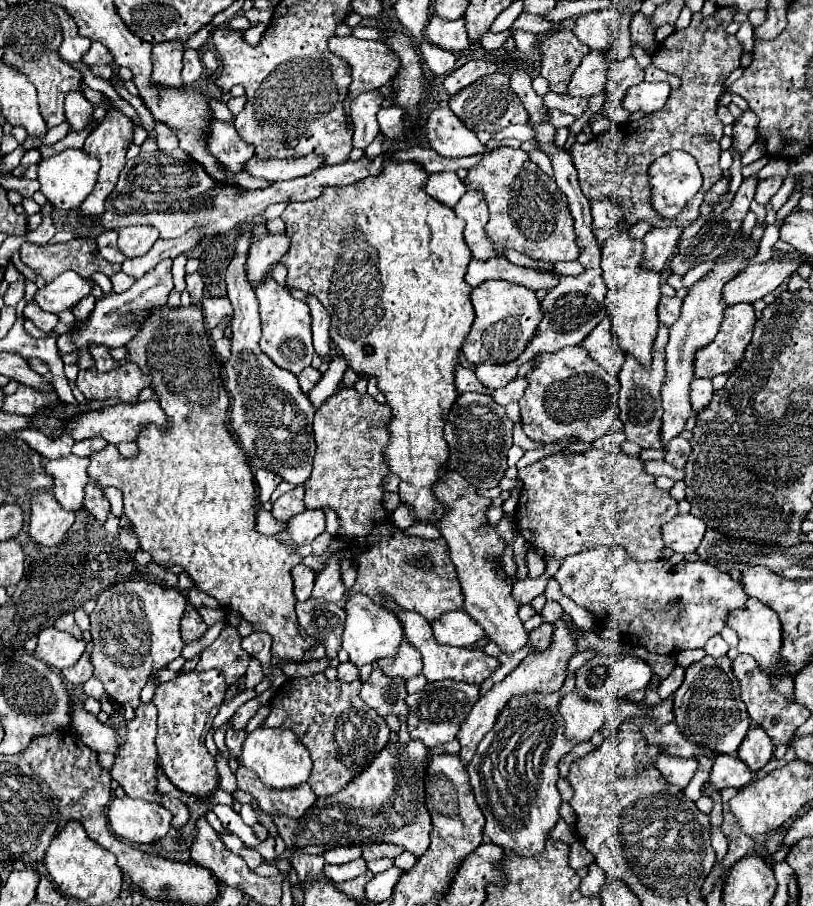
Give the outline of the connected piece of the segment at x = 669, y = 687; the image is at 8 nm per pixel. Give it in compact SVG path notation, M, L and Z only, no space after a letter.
M676 667L666 679L662 679L662 683L660 683L660 687L658 687L658 695L662 697L662 699L668 699L676 689L678 689L678 685L684 681L684 669L682 667Z

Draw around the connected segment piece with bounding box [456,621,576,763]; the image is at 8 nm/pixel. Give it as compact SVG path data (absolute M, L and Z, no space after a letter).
M556 621L552 645L550 645L546 651L538 653L536 657L528 655L510 675L506 675L502 681L494 683L492 689L490 689L488 693L484 693L484 695L478 699L478 703L472 707L468 719L464 721L464 725L460 727L460 733L458 733L458 737L456 737L456 739L460 741L460 745L462 745L460 757L462 757L466 763L474 757L478 743L480 743L482 737L494 727L496 717L502 713L502 709L508 705L508 701L510 701L512 697L520 697L520 695L528 695L528 693L556 693L556 691L562 687L564 679L566 679L568 659L570 659L574 653L576 653L576 645L574 645L574 641L572 641L572 637L570 637L570 631L564 627L562 621Z

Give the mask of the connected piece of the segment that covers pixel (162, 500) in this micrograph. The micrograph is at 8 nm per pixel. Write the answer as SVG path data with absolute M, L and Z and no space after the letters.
M166 305L164 309L158 309L148 321L144 321L140 333L126 345L126 349L128 361L152 375L152 389L168 415L168 427L160 429L150 425L142 429L136 441L140 453L134 459L124 459L116 447L106 447L96 453L96 457L90 457L88 475L102 485L114 485L122 491L124 515L132 523L142 551L150 553L152 559L166 569L172 565L182 567L194 585L216 597L224 609L230 607L230 611L240 613L254 631L268 633L272 637L272 657L280 661L310 661L326 657L324 645L300 629L294 611L296 597L292 593L290 569L298 565L302 557L294 555L296 547L282 545L276 537L254 531L254 475L246 463L244 451L236 445L226 427L230 397L224 391L224 385L220 385L218 359L208 341L202 309L198 305L186 309L172 309Z

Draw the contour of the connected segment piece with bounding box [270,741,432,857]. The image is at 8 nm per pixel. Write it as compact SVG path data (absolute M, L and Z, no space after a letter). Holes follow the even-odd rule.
M410 741L406 745L402 743L388 743L372 761L372 765L352 781L352 785L346 785L340 793L332 797L320 797L312 809L300 819L288 819L284 815L270 815L274 825L278 827L278 833L286 841L286 849L290 853L308 853L308 855L322 855L324 849L336 847L336 845L366 845L368 841L384 841L384 843L394 843L402 845L406 851L422 857L428 847L430 847L430 813L424 805L424 787L422 787L422 777L426 769L426 759L430 751L422 741ZM414 769L416 773L416 783L404 783L404 771Z

